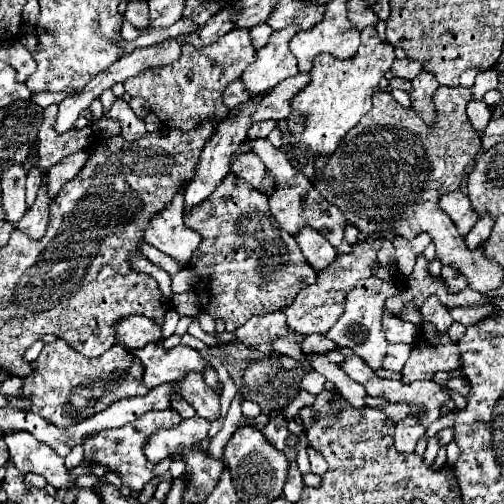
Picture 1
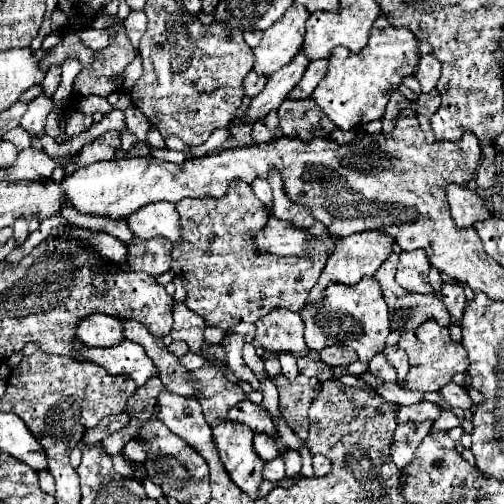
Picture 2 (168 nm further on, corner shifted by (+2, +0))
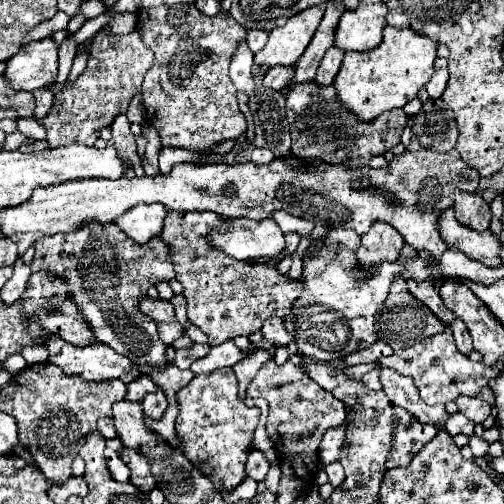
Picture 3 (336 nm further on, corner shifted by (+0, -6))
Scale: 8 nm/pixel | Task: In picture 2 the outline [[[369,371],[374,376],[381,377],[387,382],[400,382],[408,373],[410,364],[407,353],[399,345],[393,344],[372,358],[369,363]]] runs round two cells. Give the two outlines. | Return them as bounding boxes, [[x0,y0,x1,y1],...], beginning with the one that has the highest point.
[[384,344,410,381],[368,353,399,383]]

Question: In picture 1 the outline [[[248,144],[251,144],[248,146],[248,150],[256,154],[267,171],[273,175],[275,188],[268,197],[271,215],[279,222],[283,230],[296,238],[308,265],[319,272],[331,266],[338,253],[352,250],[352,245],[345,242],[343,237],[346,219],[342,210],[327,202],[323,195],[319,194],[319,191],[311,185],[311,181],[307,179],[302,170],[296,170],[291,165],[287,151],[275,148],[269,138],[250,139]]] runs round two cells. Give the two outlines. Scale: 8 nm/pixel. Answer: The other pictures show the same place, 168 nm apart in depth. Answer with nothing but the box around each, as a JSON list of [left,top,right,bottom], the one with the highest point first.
[[248,138,352,253],[292,226,338,272]]

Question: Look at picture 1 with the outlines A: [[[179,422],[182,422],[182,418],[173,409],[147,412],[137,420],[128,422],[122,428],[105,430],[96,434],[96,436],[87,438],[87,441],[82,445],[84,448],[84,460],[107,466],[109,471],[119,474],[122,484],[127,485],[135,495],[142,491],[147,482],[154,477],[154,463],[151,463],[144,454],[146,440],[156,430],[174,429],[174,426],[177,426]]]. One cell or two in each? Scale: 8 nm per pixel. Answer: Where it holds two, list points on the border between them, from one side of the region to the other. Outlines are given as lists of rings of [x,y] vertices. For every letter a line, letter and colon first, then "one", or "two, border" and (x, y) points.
A: one

